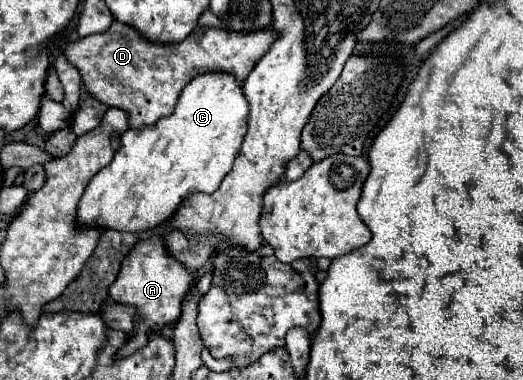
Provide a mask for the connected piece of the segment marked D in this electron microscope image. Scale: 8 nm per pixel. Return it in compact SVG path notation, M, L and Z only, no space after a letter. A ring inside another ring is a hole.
M114 21L106 33L88 35L80 41L68 43L64 55L80 71L90 95L108 107L124 109L130 127L142 127L154 125L158 119L172 115L180 91L200 73L230 73L242 85L252 67L270 49L274 37L276 31L272 27L250 33L198 27L180 43L152 43L134 27ZM166 51L172 57L170 65L162 59Z

